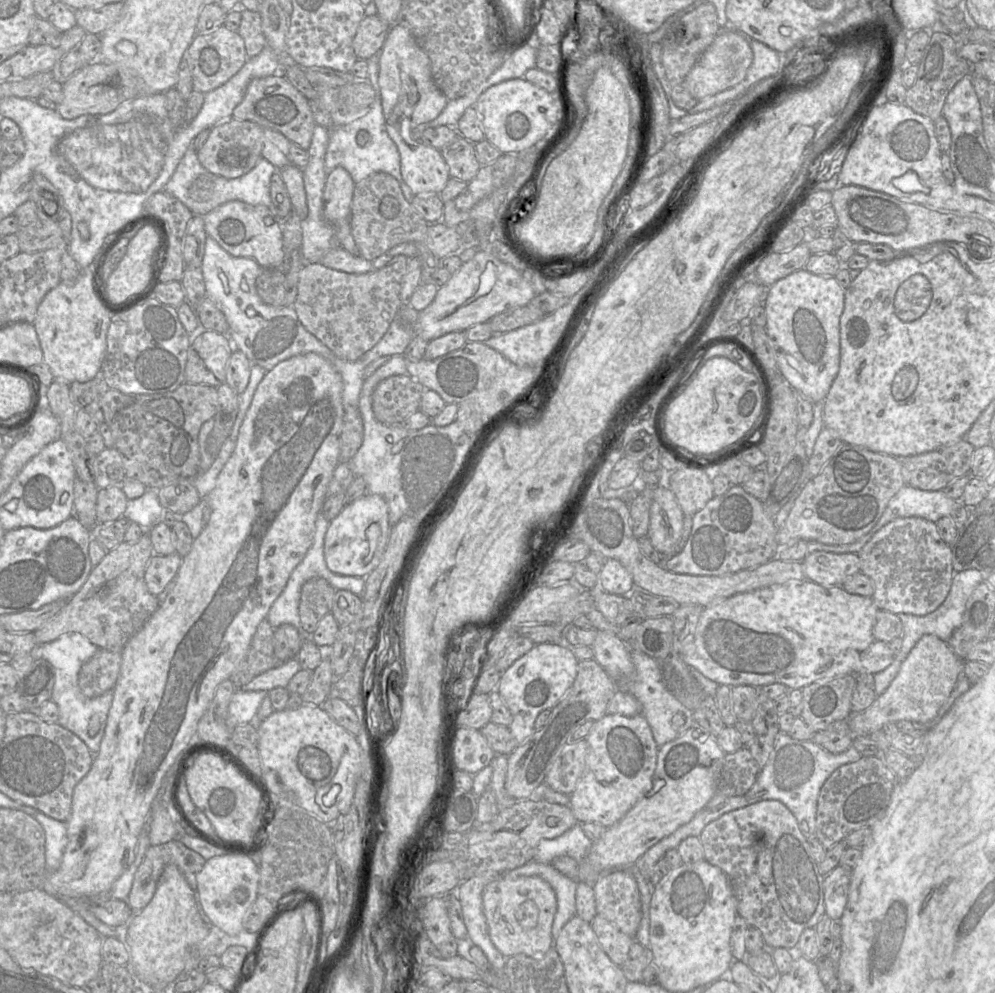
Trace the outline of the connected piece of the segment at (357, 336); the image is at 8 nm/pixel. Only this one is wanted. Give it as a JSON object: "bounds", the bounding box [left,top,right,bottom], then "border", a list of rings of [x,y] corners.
{"bounds":[293,255,409,361],"border":[[[397,255],[384,267],[364,274],[338,271],[319,262],[306,263],[299,274],[298,293],[293,304],[300,322],[337,357],[357,361],[382,339],[400,312],[403,306],[400,293],[408,260],[409,257]]]}

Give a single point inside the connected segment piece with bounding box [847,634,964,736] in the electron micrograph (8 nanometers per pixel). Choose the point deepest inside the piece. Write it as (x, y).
(927, 676)

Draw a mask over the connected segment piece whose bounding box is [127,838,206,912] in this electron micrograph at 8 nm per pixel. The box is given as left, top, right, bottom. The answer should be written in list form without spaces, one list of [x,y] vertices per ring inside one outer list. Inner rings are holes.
[[[179,838],[150,846],[133,880],[127,902],[133,912],[141,912],[152,900],[159,878],[167,865],[176,865],[193,892],[198,892],[197,875],[206,863],[199,853],[186,847]]]

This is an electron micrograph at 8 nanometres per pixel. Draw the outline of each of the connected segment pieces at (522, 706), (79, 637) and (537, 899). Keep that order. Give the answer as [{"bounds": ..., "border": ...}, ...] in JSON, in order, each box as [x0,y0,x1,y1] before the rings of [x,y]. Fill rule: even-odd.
[{"bounds":[496,634,579,745],"border":[[[562,634],[562,640],[560,642],[546,642],[546,643],[535,644],[534,647],[529,652],[527,652],[525,655],[517,659],[501,676],[501,679],[499,681],[499,684],[496,690],[500,694],[503,702],[509,708],[513,716],[513,721],[511,725],[509,726],[509,729],[511,733],[513,734],[514,738],[516,739],[516,741],[518,742],[518,745],[525,742],[535,733],[534,723],[539,713],[546,709],[552,709],[555,705],[557,705],[559,701],[567,694],[567,692],[572,687],[575,681],[575,678],[577,676],[579,661],[565,643],[568,643],[568,642],[563,641],[563,634]]]},{"bounds":[32,632,113,759],"border":[[[68,632],[55,641],[38,645],[32,651],[34,660],[42,658],[49,661],[55,672],[55,683],[51,700],[59,708],[58,724],[78,736],[88,747],[93,759],[97,757],[106,729],[107,717],[112,705],[113,689],[104,694],[88,698],[82,694],[78,685],[78,673],[81,666],[91,658],[99,648],[79,632]]]},{"bounds":[483,874,557,958],"border":[[[502,874],[485,887],[483,911],[489,937],[505,958],[517,954],[538,957],[554,946],[552,922],[557,898],[551,885],[539,876],[506,877]]]}]

